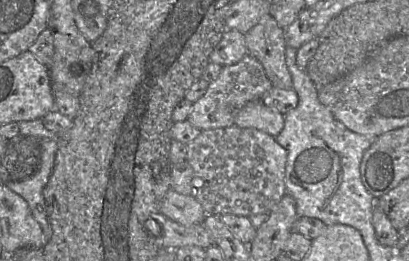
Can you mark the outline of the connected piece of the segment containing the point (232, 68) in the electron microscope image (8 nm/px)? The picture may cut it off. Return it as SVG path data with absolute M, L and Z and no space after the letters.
M247 54L239 62L222 67L219 76L210 83L205 94L193 103L188 121L201 131L231 127L241 108L252 101L261 100L272 87L263 65L251 54Z

